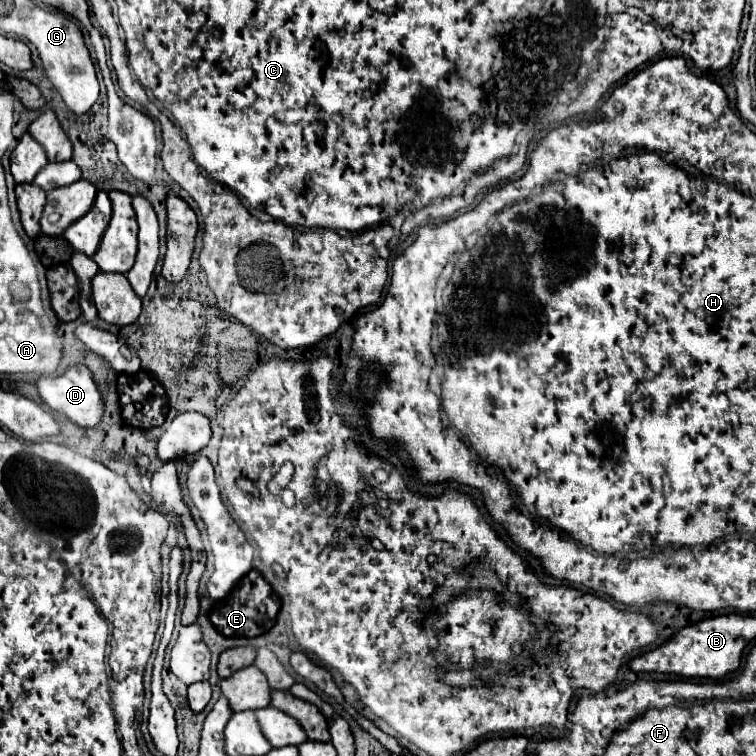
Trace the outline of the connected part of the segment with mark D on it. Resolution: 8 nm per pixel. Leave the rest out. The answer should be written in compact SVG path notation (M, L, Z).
M73 365L73 367L69 367L61 375L45 375L45 377L39 377L39 381L35 385L39 389L41 401L49 409L63 413L67 419L71 419L79 427L95 427L101 421L103 401L101 401L101 395L97 391L95 381L93 381L93 375L91 375L91 371L85 365Z

